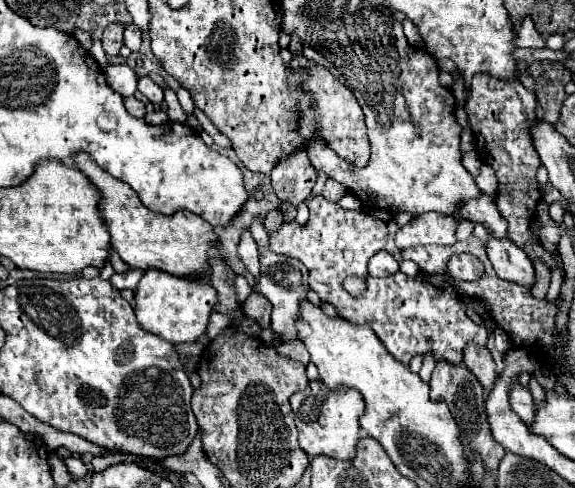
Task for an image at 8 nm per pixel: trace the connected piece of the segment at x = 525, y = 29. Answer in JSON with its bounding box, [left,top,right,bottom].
[515,16,546,49]

